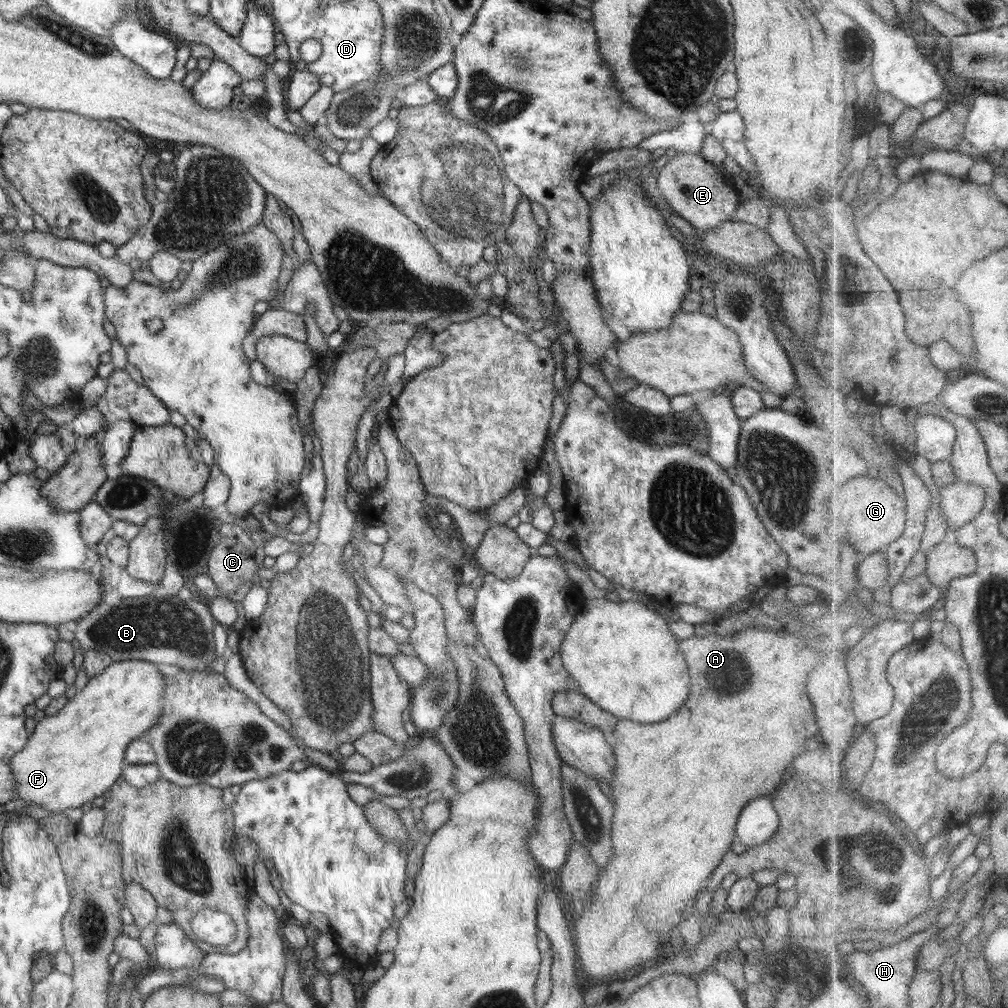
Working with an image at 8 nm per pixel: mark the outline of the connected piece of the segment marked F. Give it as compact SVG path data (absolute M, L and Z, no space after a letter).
M147 660L113 661L98 676L90 678L56 714L46 715L37 722L26 747L13 757L13 774L17 780L14 798L21 804L40 805L50 813L63 814L67 809L82 807L103 796L123 774L126 748L156 726L163 713L164 687L165 676L157 665Z

